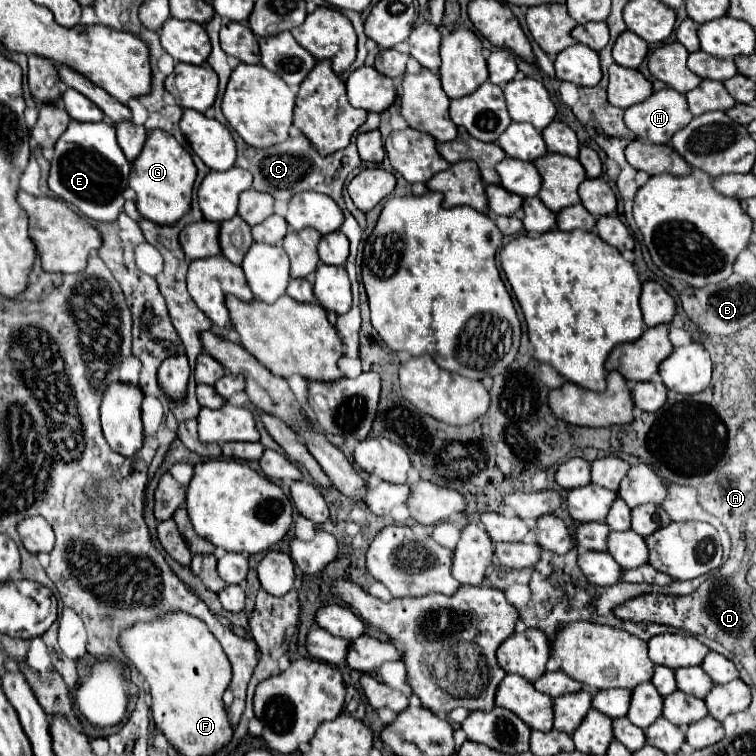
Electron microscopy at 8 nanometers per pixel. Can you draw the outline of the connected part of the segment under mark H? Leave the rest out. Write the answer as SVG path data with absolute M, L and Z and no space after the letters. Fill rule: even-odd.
M662 88L624 112L624 124L638 138L652 144L670 144L670 138L692 118L684 94L674 88Z

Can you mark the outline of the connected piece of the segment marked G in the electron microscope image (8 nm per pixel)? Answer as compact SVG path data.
M154 130L150 132L142 152L132 162L134 174L130 176L130 188L136 190L138 212L162 226L176 224L188 210L192 202L192 186L196 180L196 166L192 156L176 142L170 132Z

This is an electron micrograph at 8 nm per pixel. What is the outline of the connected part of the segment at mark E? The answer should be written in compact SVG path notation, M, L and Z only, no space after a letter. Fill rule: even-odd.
M70 120L66 132L54 146L48 186L64 202L76 206L86 218L112 222L124 206L124 190L128 188L130 162L116 142L116 130L110 122L78 122Z

